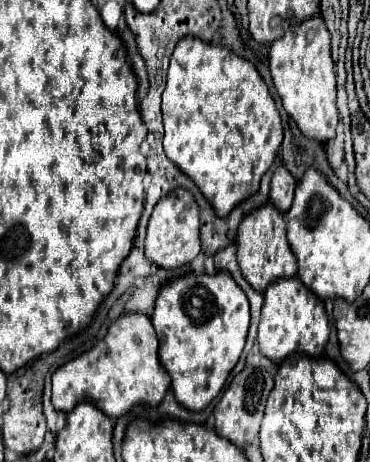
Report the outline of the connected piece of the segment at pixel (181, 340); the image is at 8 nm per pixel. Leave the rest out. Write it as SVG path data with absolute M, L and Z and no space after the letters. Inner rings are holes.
M230 273L182 275L166 283L156 299L152 325L160 341L160 363L172 377L172 391L186 409L204 409L224 387L238 363L250 325L244 291Z

